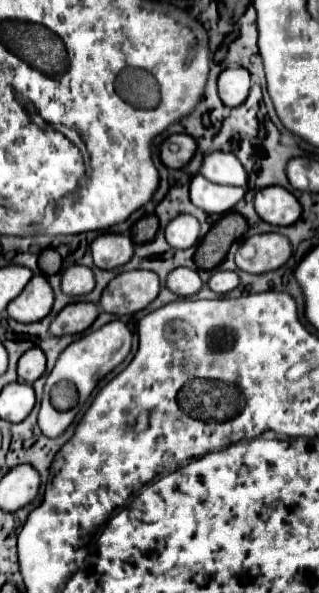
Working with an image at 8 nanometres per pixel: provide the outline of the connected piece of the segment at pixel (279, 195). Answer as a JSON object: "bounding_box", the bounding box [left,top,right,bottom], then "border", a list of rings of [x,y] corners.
{"bounding_box":[255,187,301,225],"border":[[[265,187],[255,195],[257,215],[271,225],[293,225],[301,217],[299,201],[281,187]]]}

